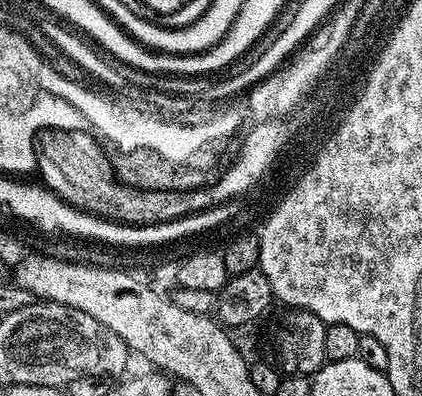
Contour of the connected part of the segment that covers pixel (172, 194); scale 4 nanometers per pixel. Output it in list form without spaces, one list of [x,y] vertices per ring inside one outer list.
[[[43,130],[35,136],[35,170],[43,177],[39,177],[42,185],[61,201],[85,213],[121,225],[161,225],[200,213],[211,206],[219,206],[231,199],[238,199],[239,191],[247,186],[247,178],[255,178],[255,170],[263,170],[263,162],[251,162],[251,150],[247,150],[247,158],[242,158],[242,163],[237,168],[228,169],[227,175],[217,179],[212,186],[200,185],[183,191],[147,191],[120,182],[112,166],[112,159],[99,144],[101,145],[100,139],[91,132],[61,135]]]

